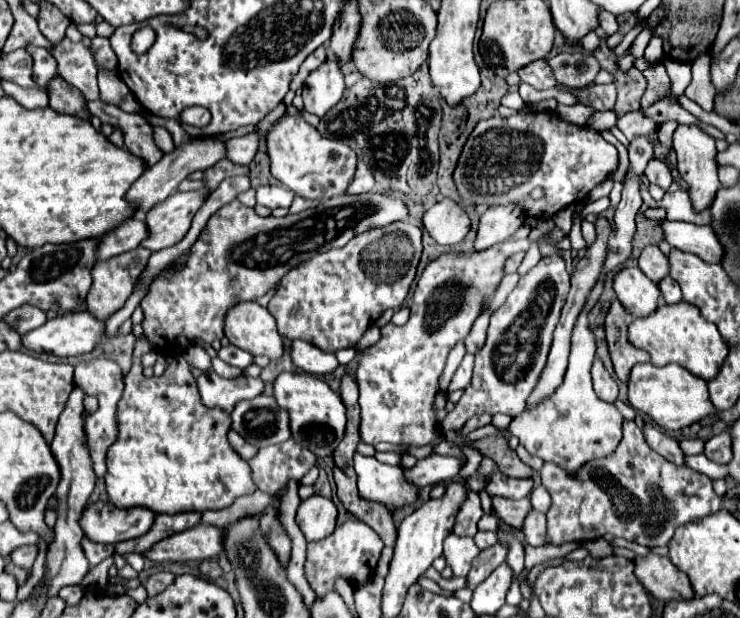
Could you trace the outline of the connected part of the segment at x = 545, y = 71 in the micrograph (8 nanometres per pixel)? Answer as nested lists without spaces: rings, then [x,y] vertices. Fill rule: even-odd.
[[[541,59],[535,63],[529,63],[527,67],[519,69],[519,77],[523,83],[535,87],[535,89],[549,89],[555,87],[555,77],[551,73],[551,67]]]

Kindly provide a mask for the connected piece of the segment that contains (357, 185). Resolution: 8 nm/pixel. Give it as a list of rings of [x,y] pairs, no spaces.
[[[359,161],[357,169],[355,169],[355,177],[347,187],[347,195],[361,195],[361,193],[369,193],[369,191],[375,191],[375,179],[373,179],[371,169],[367,169],[367,165],[363,161]]]

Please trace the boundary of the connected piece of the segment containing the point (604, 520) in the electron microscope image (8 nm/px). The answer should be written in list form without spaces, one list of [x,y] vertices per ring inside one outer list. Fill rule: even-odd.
[[[623,421],[623,439],[605,459],[585,463],[579,469],[579,475],[567,475],[561,467],[545,463],[541,481],[551,495],[545,537],[549,545],[591,541],[605,533],[647,547],[667,545],[679,525],[707,517],[721,507],[721,499],[715,495],[711,479],[689,467],[677,467],[657,451],[651,451],[635,421]]]

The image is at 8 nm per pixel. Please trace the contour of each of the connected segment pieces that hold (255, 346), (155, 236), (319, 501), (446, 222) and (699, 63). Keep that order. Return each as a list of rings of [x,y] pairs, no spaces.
[[[257,301],[235,305],[227,311],[225,337],[229,343],[251,355],[279,359],[283,355],[283,337],[277,331],[275,317]]]
[[[203,187],[199,191],[181,193],[177,191],[167,199],[167,203],[159,203],[155,211],[149,211],[145,221],[151,227],[151,239],[141,243],[141,247],[149,251],[159,251],[163,247],[171,247],[179,243],[191,227],[191,221],[199,207],[205,203],[209,189]]]
[[[317,493],[303,499],[297,509],[297,523],[305,533],[307,541],[319,541],[331,535],[335,531],[335,521],[337,521],[335,503]]]
[[[441,199],[431,205],[423,215],[423,225],[429,235],[445,247],[461,243],[471,229],[467,213],[453,199]]]
[[[710,53],[700,55],[691,63],[692,80],[685,90],[685,95],[707,112],[713,112],[713,100],[717,94],[711,83],[710,64]]]

